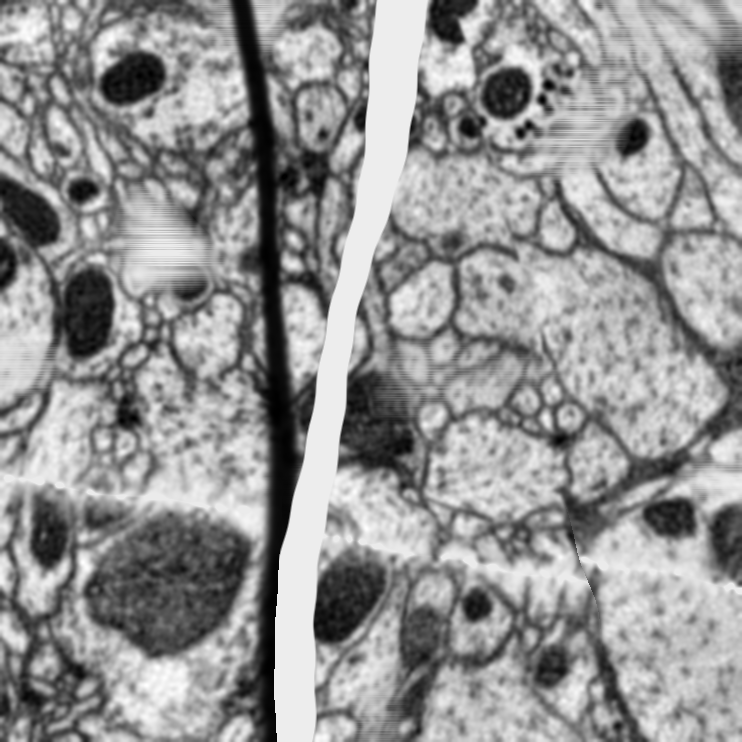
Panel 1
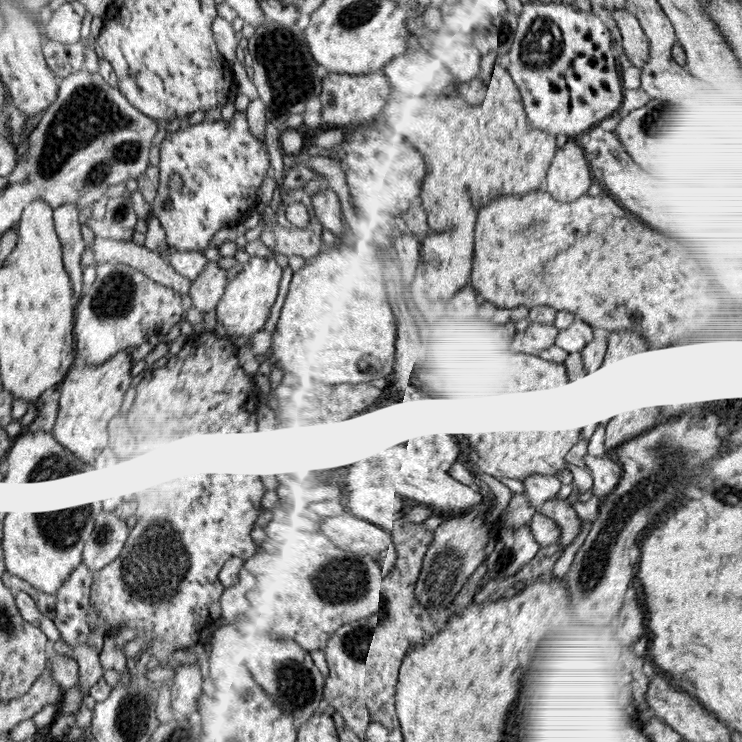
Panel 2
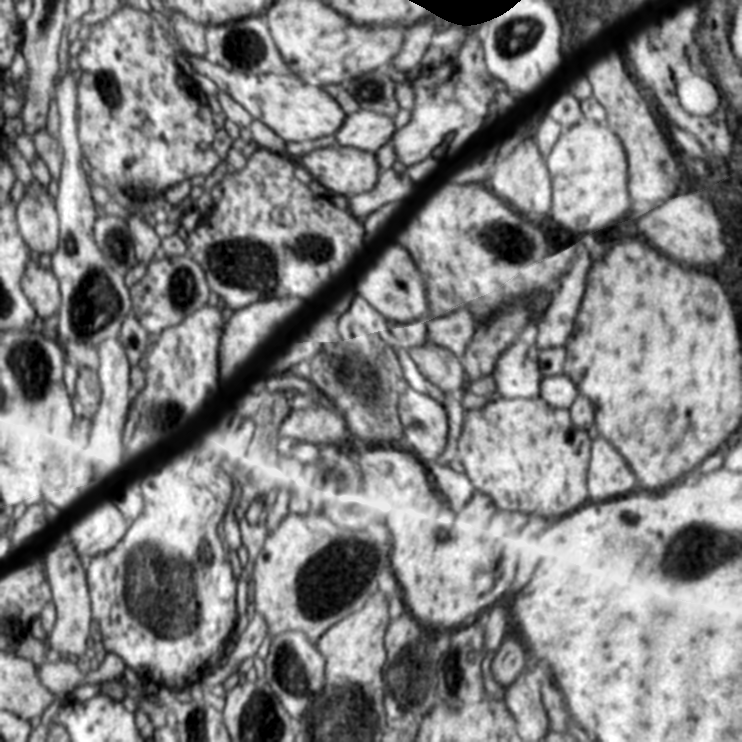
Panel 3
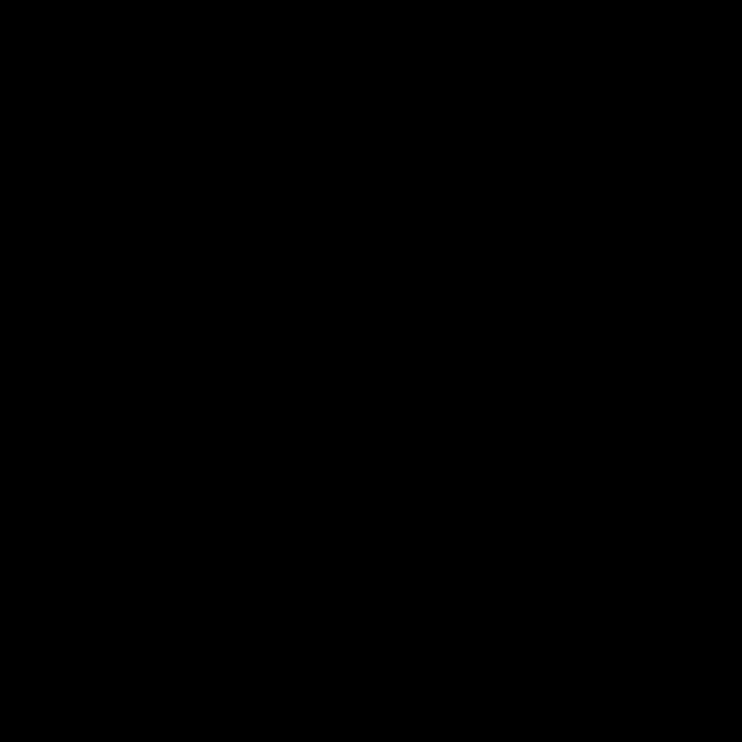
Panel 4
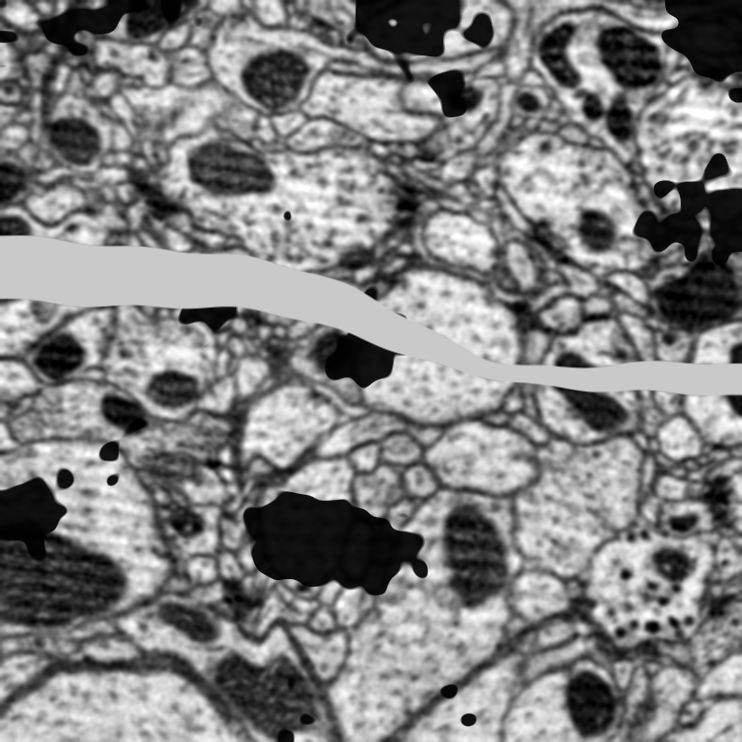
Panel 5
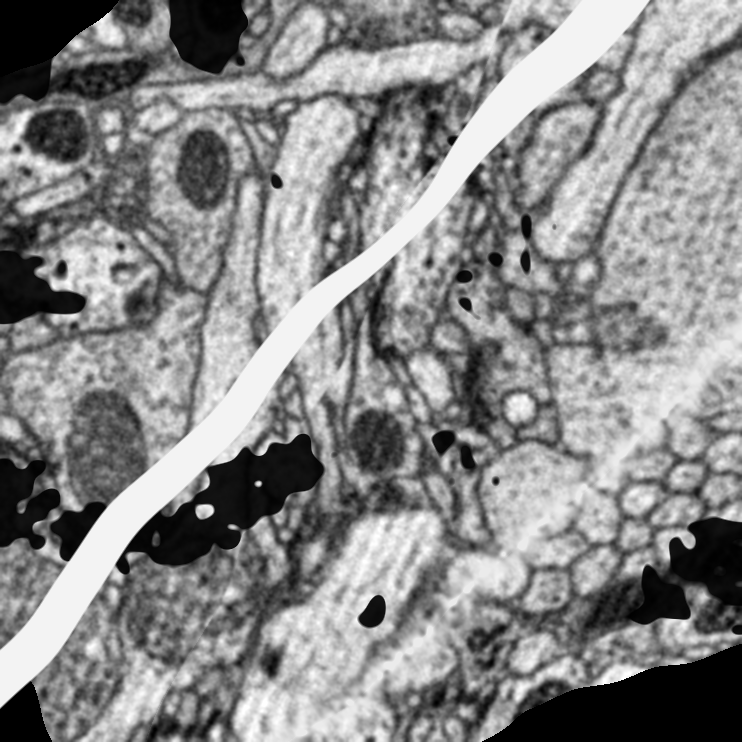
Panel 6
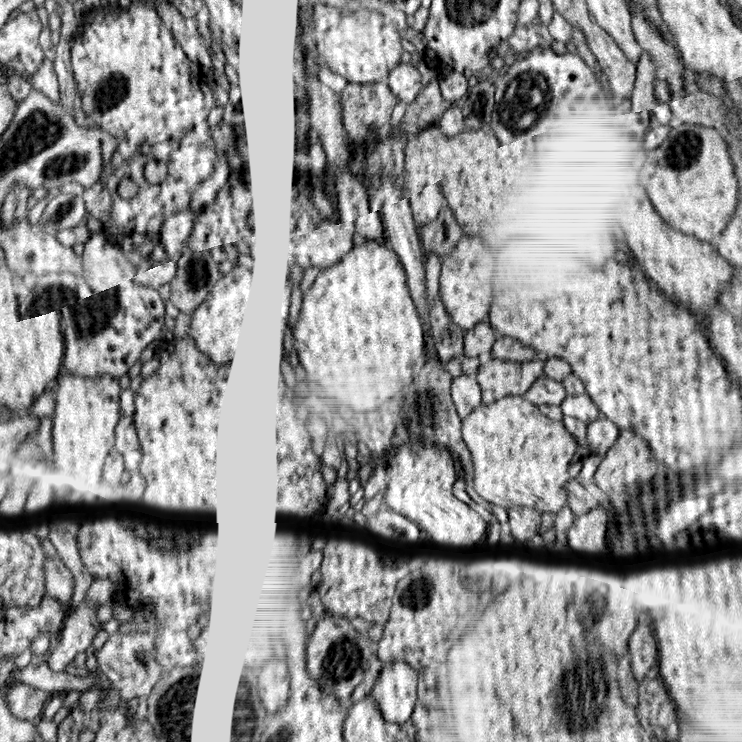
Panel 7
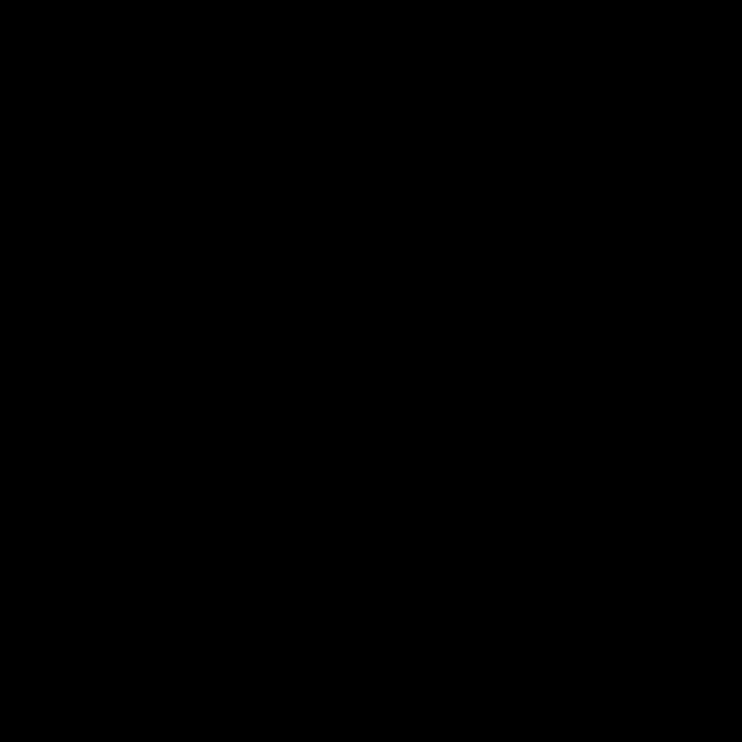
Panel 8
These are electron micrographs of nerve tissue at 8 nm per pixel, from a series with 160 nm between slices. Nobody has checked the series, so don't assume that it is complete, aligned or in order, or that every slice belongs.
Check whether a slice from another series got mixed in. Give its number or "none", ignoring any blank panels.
6

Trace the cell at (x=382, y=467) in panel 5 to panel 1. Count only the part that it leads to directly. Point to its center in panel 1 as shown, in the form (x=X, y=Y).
(x=493, y=386)

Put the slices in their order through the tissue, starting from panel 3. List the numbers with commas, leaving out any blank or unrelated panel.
3, 1, 7, 2, 5

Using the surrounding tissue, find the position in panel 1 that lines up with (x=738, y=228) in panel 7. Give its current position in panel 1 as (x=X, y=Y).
(x=696, y=206)

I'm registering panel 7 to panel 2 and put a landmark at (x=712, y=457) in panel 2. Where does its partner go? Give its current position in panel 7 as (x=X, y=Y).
(x=709, y=497)

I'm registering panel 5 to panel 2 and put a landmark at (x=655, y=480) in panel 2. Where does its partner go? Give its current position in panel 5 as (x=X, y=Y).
(x=248, y=669)

